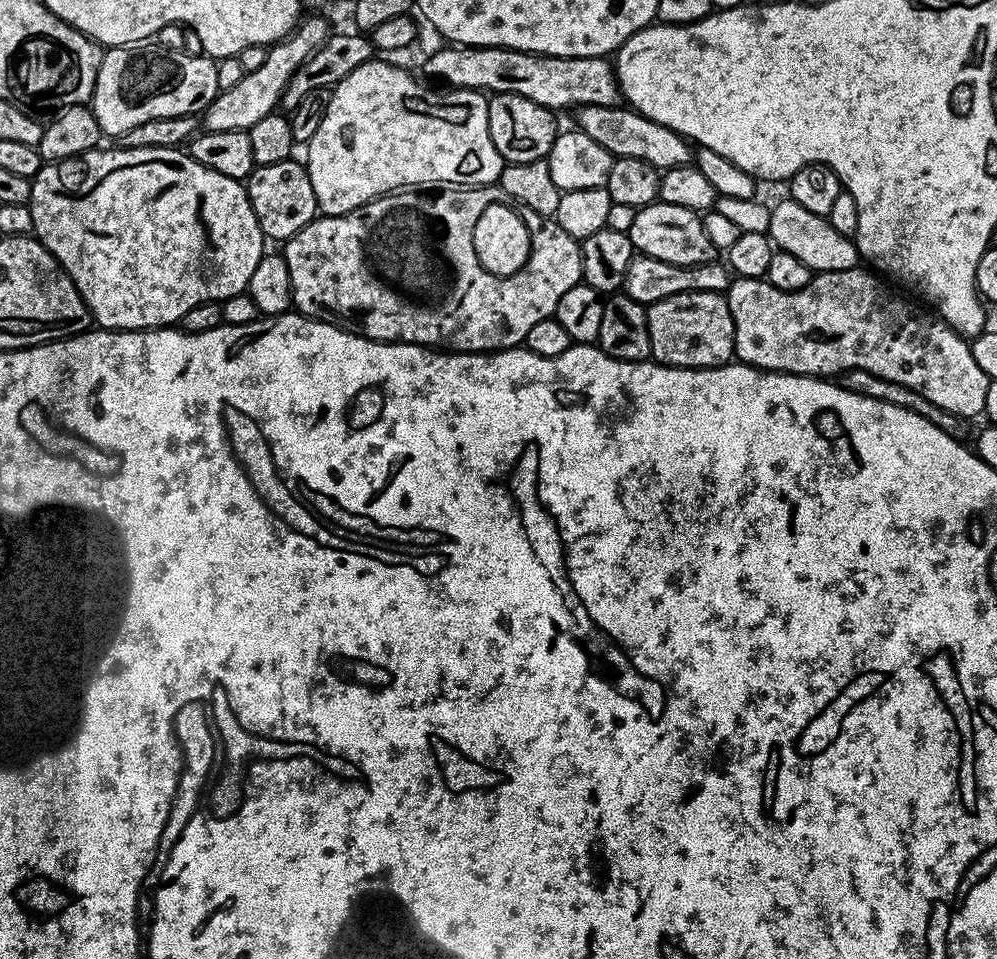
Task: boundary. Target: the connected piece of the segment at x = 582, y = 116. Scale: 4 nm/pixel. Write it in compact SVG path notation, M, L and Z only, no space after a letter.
M586 106L575 113L579 131L590 134L598 146L606 146L613 158L642 158L657 170L677 168L692 164L694 148L680 133L670 130L666 124L659 124L646 118L631 106Z

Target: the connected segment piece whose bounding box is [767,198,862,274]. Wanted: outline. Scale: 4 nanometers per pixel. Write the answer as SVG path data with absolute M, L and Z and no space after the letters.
M784 198L781 204L773 203L769 214L770 222L767 235L773 245L781 252L794 254L801 262L806 262L813 273L837 272L850 270L861 263L862 257L856 250L855 239L851 236L838 234L830 222L818 214L810 214L806 206L798 206L791 198Z

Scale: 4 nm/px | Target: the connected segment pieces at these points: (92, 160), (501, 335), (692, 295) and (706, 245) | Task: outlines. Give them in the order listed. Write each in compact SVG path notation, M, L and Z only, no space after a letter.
M97 146L91 152L83 152L77 156L71 156L65 160L54 160L45 163L38 170L38 174L32 177L32 196L28 200L28 208L34 214L34 226L32 227L35 239L44 245L44 249L64 267L64 273L74 282L74 286L78 290L78 294L86 302L88 311L91 312L93 321L101 329L115 330L118 332L142 332L150 328L166 328L169 326L179 325L180 320L186 314L186 310L194 310L194 306L202 306L202 302L210 302L211 300L222 302L226 298L230 298L234 294L245 291L250 282L250 274L254 274L258 262L266 255L266 237L264 231L258 226L258 218L254 214L254 210L250 206L250 198L248 197L248 189L243 183L234 178L226 178L226 174L218 174L214 170L210 170L206 166L202 166L191 154L180 148L118 148L115 146Z
M444 186L439 190L397 190L389 192L387 196L379 196L377 200L370 200L361 208L355 208L341 216L317 215L315 220L302 226L298 234L294 234L282 244L286 267L290 269L292 303L295 311L301 316L311 316L314 320L334 324L337 328L346 328L368 340L383 340L385 344L422 344L433 350L454 352L502 352L505 348L521 347L526 334L530 334L530 329L536 323L555 317L558 302L562 302L562 294L566 294L566 290L581 283L584 274L580 253L581 241L566 234L566 230L562 230L562 226L558 226L555 219L536 212L532 215L536 254L530 260L530 266L518 276L498 274L482 262L478 248L476 248L476 226L484 218L484 212L488 212L490 208L504 208L514 214L514 220L518 218L518 208L512 206L510 194L506 194L506 190L502 190L499 186Z
M683 292L670 298L647 305L648 329L650 330L651 359L657 364L668 364L672 368L718 368L733 359L734 318L730 318L727 295L718 292Z
M659 202L646 205L637 211L627 234L637 253L653 256L662 262L670 262L683 268L713 263L718 256L714 242L710 242L710 238L706 235L703 219L682 206L670 206Z

